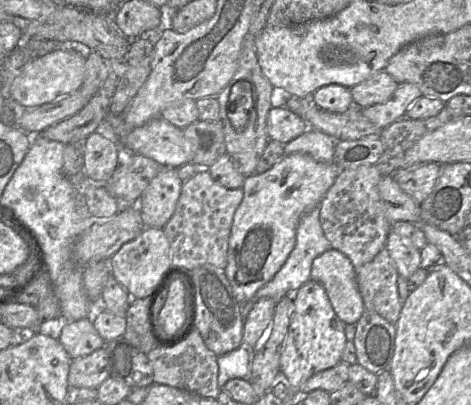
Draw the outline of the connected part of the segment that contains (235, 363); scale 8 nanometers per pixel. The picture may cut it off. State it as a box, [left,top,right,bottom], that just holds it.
[218,345,254,389]

